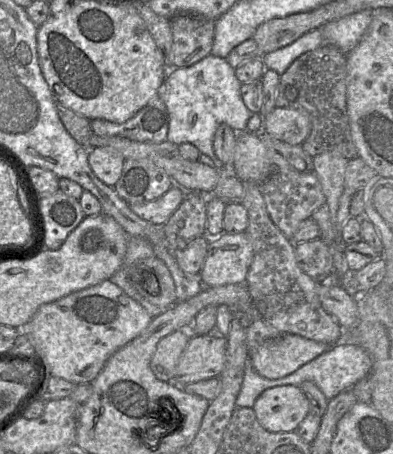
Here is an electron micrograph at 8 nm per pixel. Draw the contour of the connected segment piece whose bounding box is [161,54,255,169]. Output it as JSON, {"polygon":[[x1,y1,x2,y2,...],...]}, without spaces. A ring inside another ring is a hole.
{"polygon":[[209,54,191,66,172,68,167,72,161,90,170,119,166,140,176,145,193,144,200,153,214,161,217,169,224,169,213,148,218,126,225,123,239,134,247,131,247,122,255,114,243,102,240,91,242,83,235,70,226,58]]}

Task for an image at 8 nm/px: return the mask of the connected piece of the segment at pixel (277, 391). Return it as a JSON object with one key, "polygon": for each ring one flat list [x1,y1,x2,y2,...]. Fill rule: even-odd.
{"polygon":[[283,385,262,392,253,410,267,431,292,432,310,413,310,404,299,386]]}

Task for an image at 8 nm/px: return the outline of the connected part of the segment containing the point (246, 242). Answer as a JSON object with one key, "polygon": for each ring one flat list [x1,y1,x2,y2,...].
{"polygon":[[224,232,207,238,209,245,200,271,204,287,245,283,254,257,253,246,246,232]]}

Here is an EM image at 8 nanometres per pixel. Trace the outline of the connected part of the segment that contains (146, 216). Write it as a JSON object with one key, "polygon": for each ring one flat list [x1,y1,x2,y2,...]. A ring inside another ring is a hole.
{"polygon":[[174,185,158,199,143,204,128,204,140,218,155,224,163,225,184,200,186,191]]}

